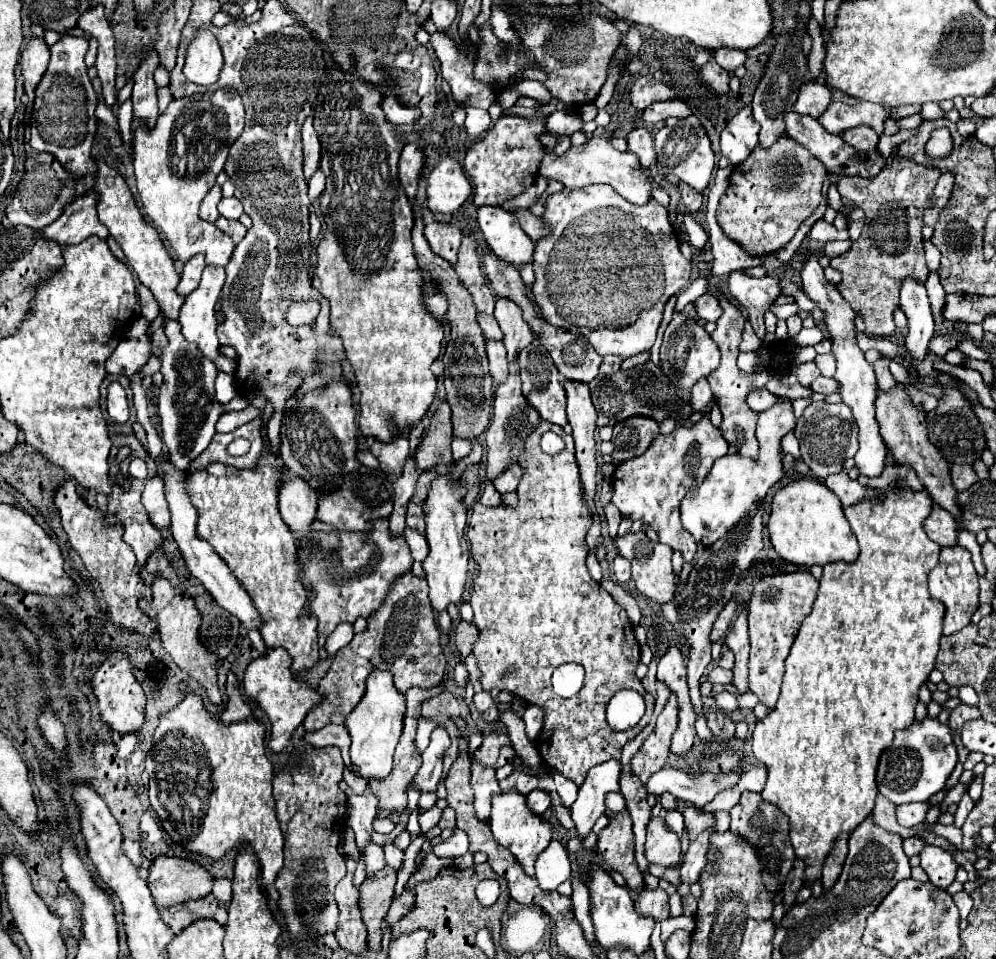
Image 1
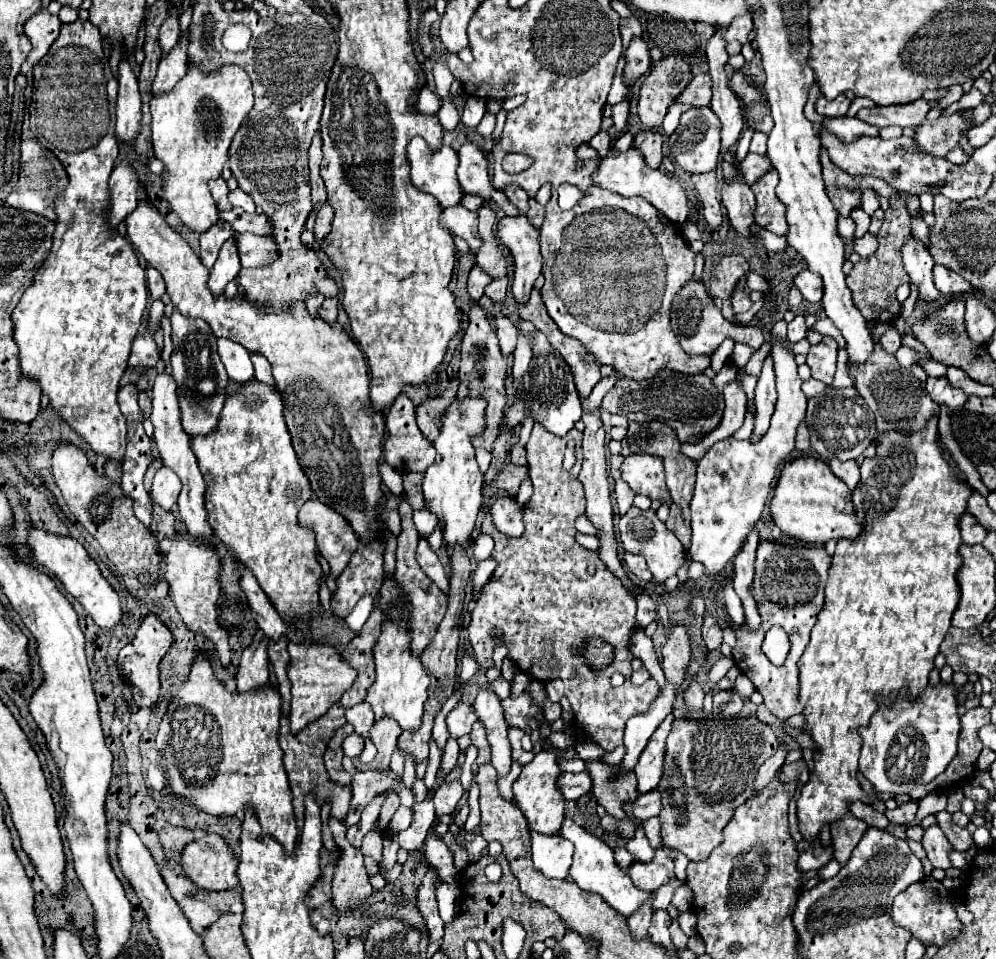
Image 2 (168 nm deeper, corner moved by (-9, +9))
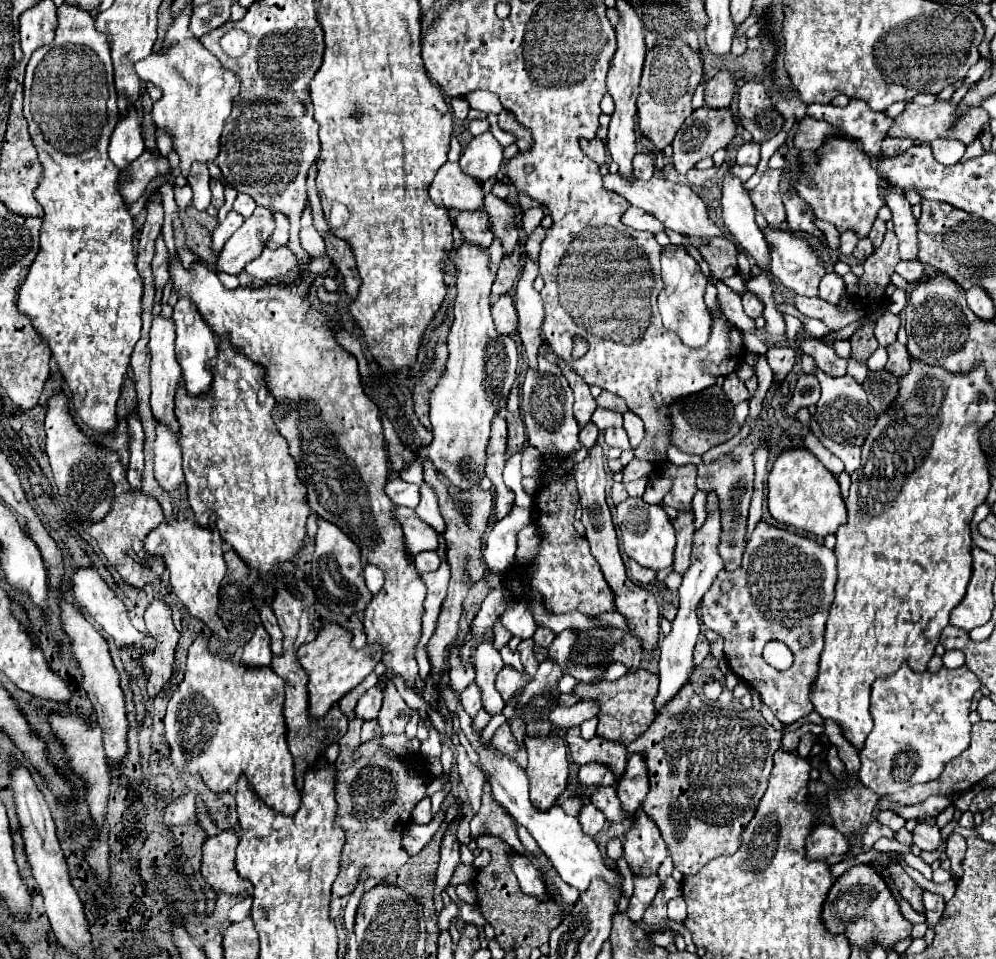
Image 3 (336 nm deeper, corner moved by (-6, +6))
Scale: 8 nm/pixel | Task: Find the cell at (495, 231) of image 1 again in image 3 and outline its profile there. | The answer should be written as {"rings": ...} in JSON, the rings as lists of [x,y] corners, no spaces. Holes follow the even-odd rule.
{"rings":[[[525,255],[523,273],[515,287],[515,309],[519,315],[519,337],[529,357],[529,365],[535,367],[537,351],[543,343],[541,325],[543,325],[543,301],[541,295],[533,289],[533,281],[539,275],[539,267]]]}

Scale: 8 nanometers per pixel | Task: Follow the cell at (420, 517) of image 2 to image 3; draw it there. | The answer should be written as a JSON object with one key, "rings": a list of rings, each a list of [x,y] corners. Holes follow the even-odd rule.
{"rings":[[[427,483],[421,485],[421,503],[417,505],[415,513],[417,513],[417,517],[421,521],[429,523],[437,533],[441,533],[441,529],[443,529],[445,523],[443,523],[443,517],[439,513],[439,507],[437,507],[437,497],[435,497],[433,489],[429,489]]]}

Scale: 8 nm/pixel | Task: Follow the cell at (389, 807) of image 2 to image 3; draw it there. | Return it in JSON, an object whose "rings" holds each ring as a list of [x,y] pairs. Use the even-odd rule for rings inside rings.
{"rings":[[[351,717],[347,733],[339,739],[339,757],[335,761],[335,797],[337,797],[337,817],[335,823],[345,831],[345,845],[339,861],[339,875],[333,883],[333,895],[349,895],[359,877],[359,869],[367,867],[369,861],[379,857],[375,847],[393,847],[393,857],[403,861],[409,859],[407,851],[401,845],[401,831],[411,819],[411,809],[425,797],[427,779],[411,771],[411,763],[389,759],[383,753],[377,753],[371,759],[353,761],[351,751],[359,747],[359,731],[363,721]]]}

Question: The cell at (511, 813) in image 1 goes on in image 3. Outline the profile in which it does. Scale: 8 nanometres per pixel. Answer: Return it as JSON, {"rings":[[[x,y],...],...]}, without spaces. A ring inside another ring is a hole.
{"rings":[[[549,735],[549,737],[525,737],[525,749],[529,757],[529,765],[525,769],[529,777],[529,797],[531,803],[547,811],[557,805],[559,795],[567,787],[567,777],[569,777],[569,763],[567,763],[567,747],[565,741],[559,735]]]}

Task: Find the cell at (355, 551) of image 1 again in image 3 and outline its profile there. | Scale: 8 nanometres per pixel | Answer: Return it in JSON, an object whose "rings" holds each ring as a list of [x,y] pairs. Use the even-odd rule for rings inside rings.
{"rings":[[[423,551],[415,557],[415,563],[417,563],[417,569],[419,573],[425,573],[425,571],[437,571],[439,569],[439,555],[435,551]]]}

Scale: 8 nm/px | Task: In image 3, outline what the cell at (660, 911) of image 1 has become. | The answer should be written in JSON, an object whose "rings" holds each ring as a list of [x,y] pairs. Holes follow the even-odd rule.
{"rings":[[[645,811],[635,813],[633,825],[625,833],[623,857],[627,859],[629,869],[635,877],[655,875],[665,857],[669,857],[667,843],[663,841],[657,825],[645,817]]]}

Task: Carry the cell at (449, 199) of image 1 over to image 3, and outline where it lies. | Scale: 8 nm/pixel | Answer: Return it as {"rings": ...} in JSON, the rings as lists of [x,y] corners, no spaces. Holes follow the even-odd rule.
{"rings":[[[491,131],[473,137],[459,159],[461,171],[481,182],[485,182],[491,177],[489,169],[497,171],[501,167],[501,163],[503,163],[503,147],[491,135]]]}

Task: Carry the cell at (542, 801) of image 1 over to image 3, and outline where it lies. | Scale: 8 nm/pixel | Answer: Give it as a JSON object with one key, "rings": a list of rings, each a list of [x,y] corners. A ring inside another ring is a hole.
{"rings":[[[591,763],[591,765],[583,765],[579,767],[579,773],[577,773],[577,781],[581,787],[605,787],[605,785],[613,785],[615,777],[609,769],[605,769],[605,765],[597,765],[597,763]]]}

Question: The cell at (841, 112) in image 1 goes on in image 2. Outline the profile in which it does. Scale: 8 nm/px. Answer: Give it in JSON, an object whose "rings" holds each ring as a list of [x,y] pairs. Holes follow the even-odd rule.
{"rings":[[[924,98],[908,104],[896,104],[896,106],[876,106],[872,110],[862,108],[856,118],[862,122],[868,122],[878,128],[886,126],[900,126],[900,128],[918,128],[924,124],[926,114],[930,112],[930,106]]]}

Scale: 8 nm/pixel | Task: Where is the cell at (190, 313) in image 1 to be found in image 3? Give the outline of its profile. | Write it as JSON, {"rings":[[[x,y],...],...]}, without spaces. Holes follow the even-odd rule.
{"rings":[[[257,207],[249,219],[231,235],[219,253],[215,273],[239,275],[243,267],[261,253],[273,231],[273,213],[267,207]]]}

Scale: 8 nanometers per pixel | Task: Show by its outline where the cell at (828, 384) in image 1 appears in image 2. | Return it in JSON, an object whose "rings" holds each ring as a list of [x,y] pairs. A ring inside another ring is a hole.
{"rings":[[[810,378],[810,380],[806,380],[806,382],[802,384],[802,392],[806,394],[806,398],[814,398],[814,396],[820,394],[824,388],[826,388],[826,384],[822,384],[822,382],[814,380],[814,378]]]}

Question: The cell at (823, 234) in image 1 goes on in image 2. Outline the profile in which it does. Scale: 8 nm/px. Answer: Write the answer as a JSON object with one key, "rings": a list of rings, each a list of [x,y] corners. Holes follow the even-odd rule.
{"rings":[[[838,218],[838,234],[840,234],[840,238],[844,238],[844,240],[850,240],[852,238],[852,234],[854,234],[854,224],[850,222],[850,218]]]}

